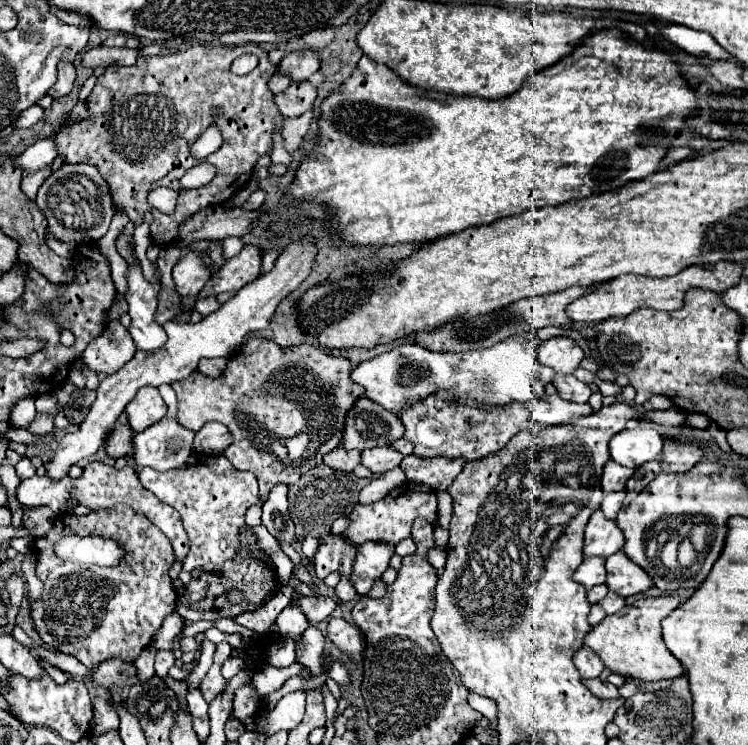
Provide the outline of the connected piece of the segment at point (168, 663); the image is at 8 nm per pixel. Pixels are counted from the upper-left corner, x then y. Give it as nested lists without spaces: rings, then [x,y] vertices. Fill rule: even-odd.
[[[158,651],[156,653],[156,675],[164,679],[168,675],[168,669],[174,665],[172,651]]]

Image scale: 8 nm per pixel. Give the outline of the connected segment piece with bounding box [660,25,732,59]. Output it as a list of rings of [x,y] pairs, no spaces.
[[[664,25],[660,27],[660,33],[670,43],[678,45],[690,55],[710,57],[710,59],[732,59],[730,55],[726,55],[726,51],[722,51],[722,47],[718,47],[718,43],[714,43],[714,39],[710,39],[710,35],[702,31],[694,31],[690,27],[678,27],[678,25]]]

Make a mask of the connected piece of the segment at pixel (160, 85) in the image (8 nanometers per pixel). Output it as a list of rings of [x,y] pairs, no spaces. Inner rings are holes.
[[[196,45],[188,51],[168,55],[168,57],[140,57],[130,67],[108,67],[104,75],[98,77],[98,83],[90,97],[86,99],[88,117],[82,121],[66,121],[58,127],[58,131],[52,135],[58,155],[64,157],[64,163],[90,163],[98,167],[100,175],[106,179],[114,209],[124,211],[134,225],[140,225],[144,219],[144,213],[150,211],[154,215],[154,223],[150,225],[150,237],[154,245],[170,245],[176,241],[176,221],[178,225],[198,211],[202,211],[208,205],[226,203],[232,199],[234,193],[238,193],[248,179],[252,177],[252,169],[256,161],[270,153],[274,147],[274,131],[282,131],[282,113],[278,111],[274,103],[274,93],[268,89],[268,81],[274,75],[276,65],[268,61],[268,53],[258,45],[240,45],[240,47],[204,47]],[[254,53],[258,55],[258,67],[250,71],[248,75],[234,75],[230,71],[230,65],[240,55]],[[214,123],[222,133],[222,147],[206,157],[206,163],[216,167],[216,177],[198,189],[180,189],[180,177],[194,165],[198,165],[198,159],[190,155],[192,143]],[[156,187],[172,187],[176,189],[178,203],[174,215],[164,215],[156,209],[152,209],[146,201],[146,195]]]

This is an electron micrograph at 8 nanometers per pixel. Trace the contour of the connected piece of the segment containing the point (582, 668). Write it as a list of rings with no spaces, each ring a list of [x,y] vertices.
[[[582,647],[576,655],[574,655],[574,665],[580,671],[580,675],[584,679],[596,679],[602,675],[604,665],[598,659],[598,655],[594,655],[594,651],[590,651],[588,647]]]

